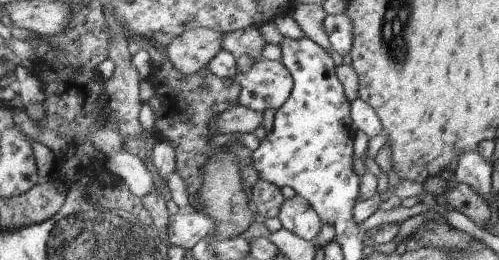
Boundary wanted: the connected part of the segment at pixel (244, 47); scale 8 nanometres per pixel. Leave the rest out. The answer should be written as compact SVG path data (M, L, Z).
M248 28L223 34L221 49L229 51L235 58L239 55L249 55L254 61L259 61L266 39L257 28Z

